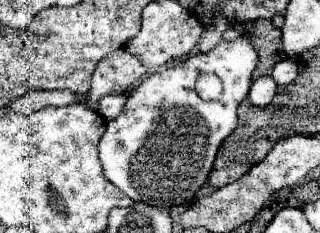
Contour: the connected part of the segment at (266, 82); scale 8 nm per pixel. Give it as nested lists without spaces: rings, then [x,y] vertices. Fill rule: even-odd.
[[[261,76],[257,80],[253,80],[251,90],[249,90],[249,100],[253,106],[267,106],[273,96],[275,96],[277,84],[273,82],[271,76]]]

